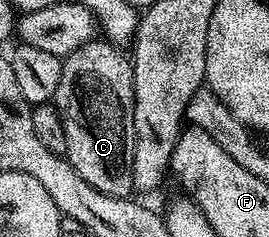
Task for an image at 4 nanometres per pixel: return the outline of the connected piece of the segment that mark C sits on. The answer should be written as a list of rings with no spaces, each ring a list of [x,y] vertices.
[[[92,39],[64,58],[60,71],[60,83],[54,92],[53,105],[64,123],[66,136],[65,158],[78,172],[80,179],[96,191],[113,197],[130,197],[135,192],[132,179],[132,155],[134,154],[134,66],[131,58],[121,53],[117,44],[109,40]]]

